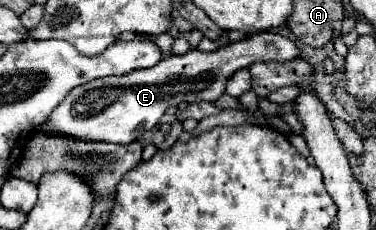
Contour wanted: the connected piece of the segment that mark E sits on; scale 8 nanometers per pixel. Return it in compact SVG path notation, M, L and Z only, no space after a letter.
M271 31L253 33L245 39L227 43L227 45L223 45L211 53L191 49L185 55L165 57L155 67L149 67L149 69L139 69L139 71L131 71L127 75L117 75L117 77L107 77L107 79L93 79L91 83L75 87L63 99L63 103L51 113L51 117L45 121L43 127L51 129L55 133L85 139L85 141L91 139L91 141L109 141L109 143L131 143L131 141L139 139L145 131L155 127L159 123L159 119L163 117L163 113L167 111L167 107L177 107L183 101L187 101L187 103L193 103L193 101L211 101L213 103L213 101L217 101L225 93L227 79L235 71L239 71L239 69L243 69L255 61L287 63L287 61L295 61L299 57L301 57L299 47L289 37L283 37L283 35L277 35Z

